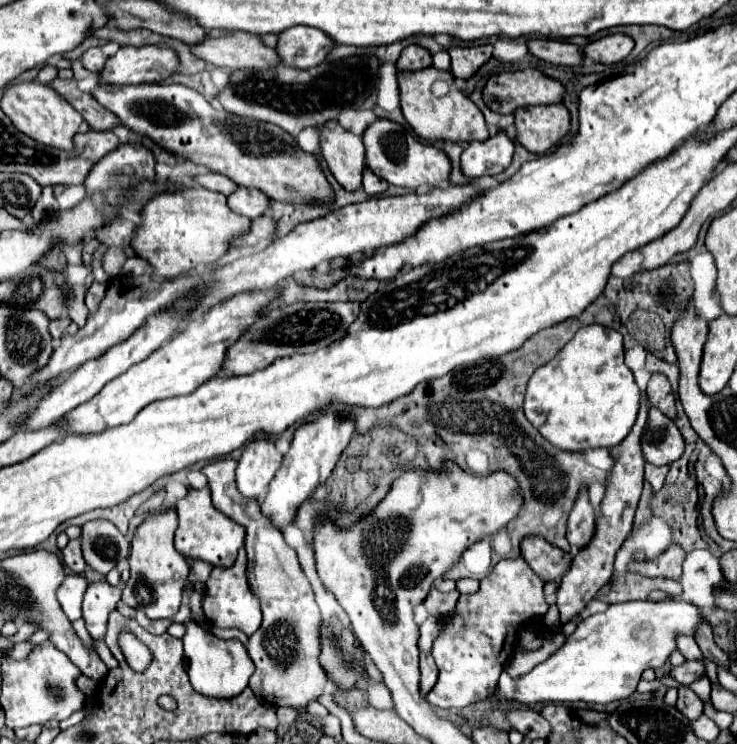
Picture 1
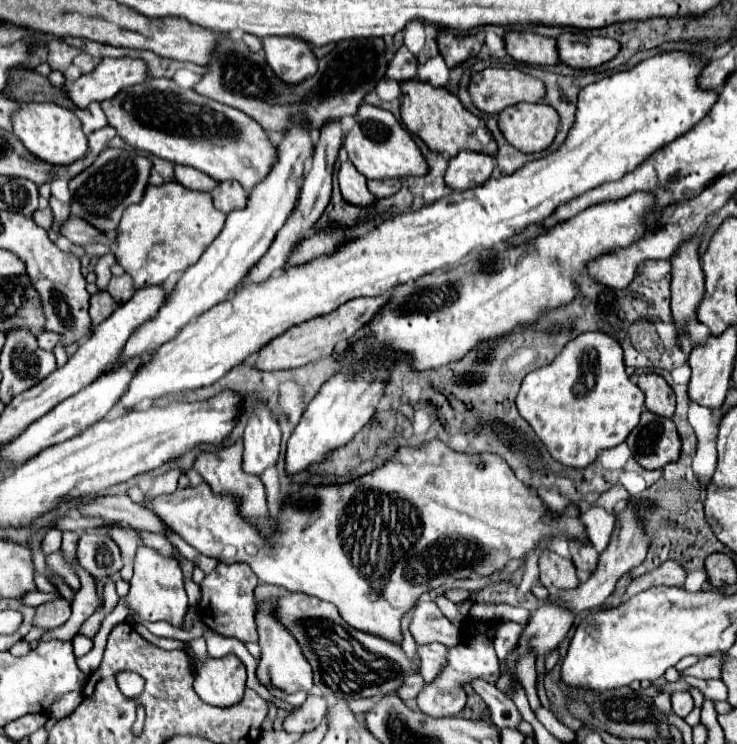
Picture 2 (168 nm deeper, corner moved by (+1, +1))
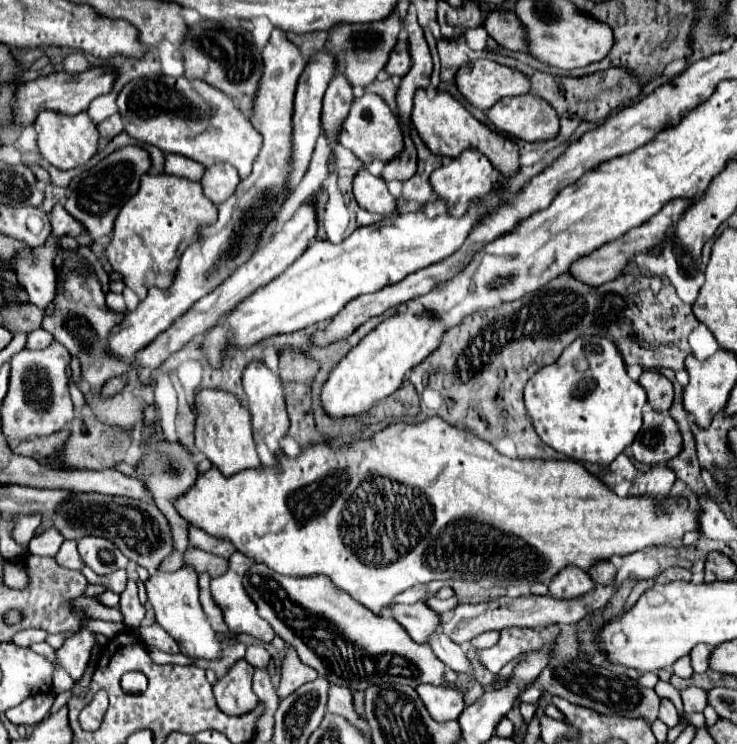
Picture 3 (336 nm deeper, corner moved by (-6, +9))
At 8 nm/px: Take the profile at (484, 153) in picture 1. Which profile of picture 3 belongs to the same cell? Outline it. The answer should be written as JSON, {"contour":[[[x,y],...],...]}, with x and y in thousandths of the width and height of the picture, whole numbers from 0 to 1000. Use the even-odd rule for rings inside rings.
{"contour":[[[632,202],[624,212],[616,212],[605,223],[597,223],[594,228],[589,228],[583,234],[583,250],[592,261],[592,266],[605,272],[611,288],[624,293],[638,280],[638,272],[651,272],[668,255],[668,239],[665,237],[668,237],[668,220],[662,218],[662,212],[651,204]]]}

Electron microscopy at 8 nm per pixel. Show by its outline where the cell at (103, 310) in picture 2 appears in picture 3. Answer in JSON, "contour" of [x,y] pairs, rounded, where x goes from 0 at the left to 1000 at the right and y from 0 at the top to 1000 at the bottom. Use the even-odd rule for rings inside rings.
{"contour":[[[147,392],[147,395],[144,395],[144,406],[147,406],[147,411],[149,411],[155,419],[168,419],[168,417],[171,417],[171,411],[168,411],[168,398],[166,398],[166,395]]]}

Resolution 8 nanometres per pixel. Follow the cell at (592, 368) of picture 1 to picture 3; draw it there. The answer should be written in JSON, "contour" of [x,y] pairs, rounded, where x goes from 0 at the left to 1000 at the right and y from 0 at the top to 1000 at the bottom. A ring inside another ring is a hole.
{"contour":[[[820,452],[779,457],[754,489],[733,495],[711,522],[714,551],[733,591],[754,608],[806,624],[828,624],[871,575],[874,522],[855,511],[833,460]]]}

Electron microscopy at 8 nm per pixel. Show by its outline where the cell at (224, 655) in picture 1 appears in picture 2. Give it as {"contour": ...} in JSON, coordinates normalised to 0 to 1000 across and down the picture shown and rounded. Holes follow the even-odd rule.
{"contour":[[[265,879],[256,882],[265,887],[262,925],[275,944],[286,949],[313,949],[327,944],[335,903],[332,892],[319,879],[308,879],[303,884],[281,882],[278,890]]]}

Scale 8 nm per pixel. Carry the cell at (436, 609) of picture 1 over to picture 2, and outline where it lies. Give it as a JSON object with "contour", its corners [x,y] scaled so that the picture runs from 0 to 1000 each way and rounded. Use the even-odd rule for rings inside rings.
{"contour":[[[588,806],[582,809],[569,809],[560,817],[560,833],[555,841],[560,858],[569,866],[579,863],[598,863],[607,871],[620,868],[626,863],[626,847],[617,844],[593,817]]]}

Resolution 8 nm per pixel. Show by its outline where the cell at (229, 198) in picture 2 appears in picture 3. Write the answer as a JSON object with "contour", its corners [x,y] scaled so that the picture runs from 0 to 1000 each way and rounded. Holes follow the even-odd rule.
{"contour":[[[299,218],[296,223],[282,223],[280,234],[271,242],[277,261],[290,274],[309,269],[315,263],[315,258],[320,255],[323,245],[326,245],[323,231],[312,220],[307,220],[307,218]]]}

